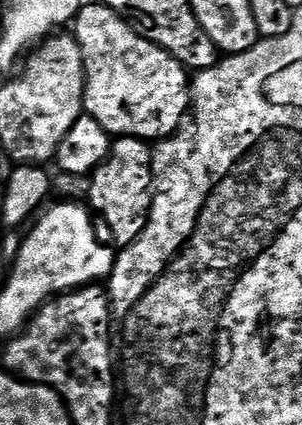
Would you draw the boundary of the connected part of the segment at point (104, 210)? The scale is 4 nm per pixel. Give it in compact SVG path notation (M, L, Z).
M119 137L110 147L110 154L93 174L89 175L90 202L88 206L99 219L106 221L110 229L113 245L121 248L131 246L137 238L146 233L146 225L150 223L150 210L154 207L154 173L152 173L152 146L149 141L142 141L141 138Z

